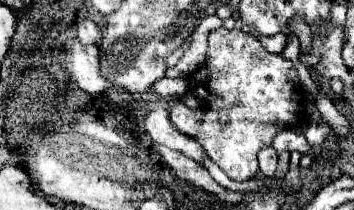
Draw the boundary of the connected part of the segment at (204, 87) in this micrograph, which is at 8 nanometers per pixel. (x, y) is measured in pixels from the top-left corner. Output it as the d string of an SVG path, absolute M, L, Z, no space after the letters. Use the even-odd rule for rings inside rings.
M218 29L210 33L208 41L208 59L202 69L196 71L196 75L188 77L190 91L200 99L200 109L188 109L184 103L174 103L170 109L170 121L176 125L178 131L196 137L196 141L206 149L208 157L234 181L248 181L258 171L258 151L262 147L268 147L276 133L292 127L294 123L302 121L302 113L306 111L306 99L300 89L296 89L288 81L288 71L292 69L292 61L284 59L282 55L268 53L262 43L244 33L242 29ZM224 109L228 113L228 125L218 125L218 111Z

